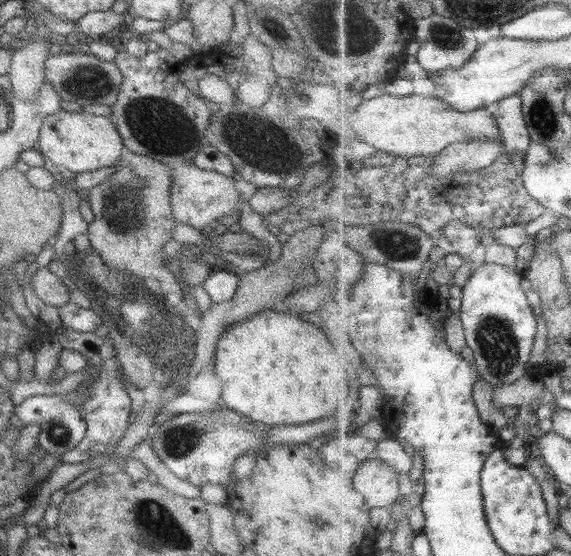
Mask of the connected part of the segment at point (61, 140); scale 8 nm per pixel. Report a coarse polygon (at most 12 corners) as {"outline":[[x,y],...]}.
{"outline":[[95,112],[45,116],[39,152],[52,170],[117,164],[124,149]]}

